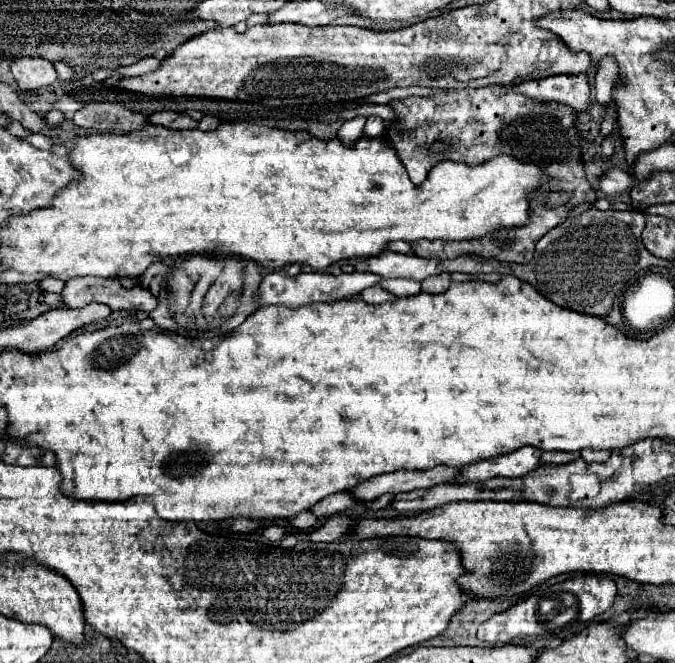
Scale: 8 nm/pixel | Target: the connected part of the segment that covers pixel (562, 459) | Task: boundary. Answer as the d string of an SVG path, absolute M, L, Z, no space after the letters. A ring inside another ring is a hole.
M546 451L542 453L542 463L570 463L580 459L580 453L566 453L566 451Z

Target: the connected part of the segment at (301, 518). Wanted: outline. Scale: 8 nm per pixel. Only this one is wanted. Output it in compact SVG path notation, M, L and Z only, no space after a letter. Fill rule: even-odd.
M300 513L298 517L290 519L288 523L298 527L298 529L312 529L318 525L318 517L314 517L314 513Z

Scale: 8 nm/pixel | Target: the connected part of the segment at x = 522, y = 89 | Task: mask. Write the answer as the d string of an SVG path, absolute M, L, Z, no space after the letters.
M556 75L538 81L526 81L520 85L512 85L512 91L528 95L540 101L558 101L566 103L576 111L588 109L588 77L586 75Z

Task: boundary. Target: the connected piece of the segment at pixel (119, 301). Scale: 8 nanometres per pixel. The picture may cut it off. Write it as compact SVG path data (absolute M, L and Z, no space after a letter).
M74 277L64 285L62 297L68 307L106 303L114 311L140 309L148 313L158 307L158 299L150 293L150 289L140 289L138 285L132 289L124 289L118 279L102 279L102 277Z

